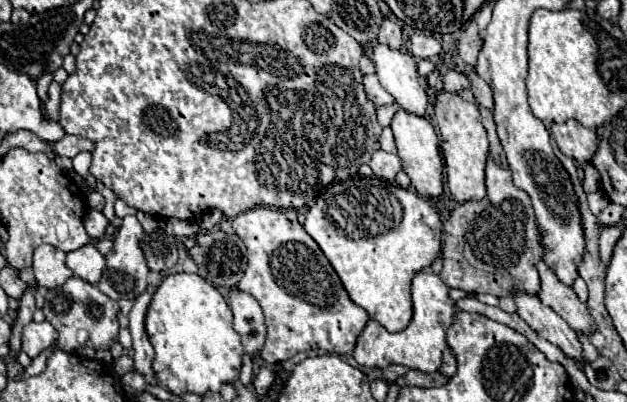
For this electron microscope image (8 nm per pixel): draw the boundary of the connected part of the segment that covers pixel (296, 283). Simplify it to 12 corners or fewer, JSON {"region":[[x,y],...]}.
{"region":[[281,209],[233,217],[267,363],[353,353],[369,315]]}

